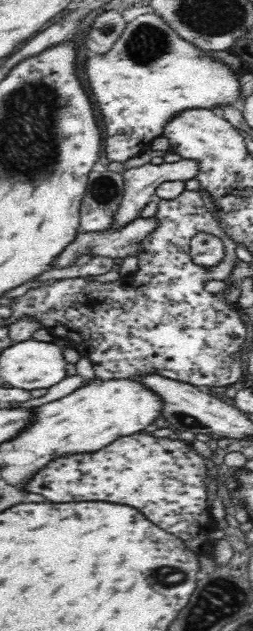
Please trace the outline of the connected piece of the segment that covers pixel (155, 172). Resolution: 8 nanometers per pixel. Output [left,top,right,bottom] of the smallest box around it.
[101,159,198,233]

